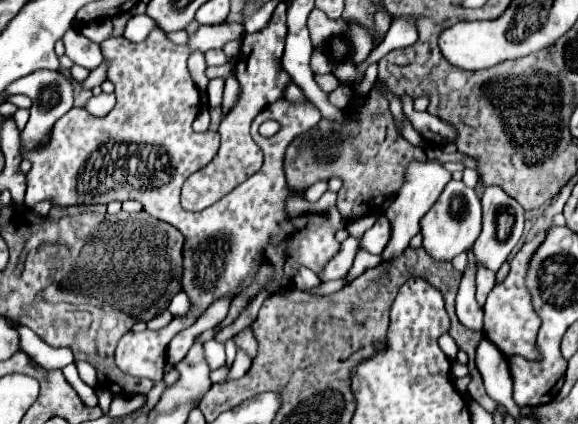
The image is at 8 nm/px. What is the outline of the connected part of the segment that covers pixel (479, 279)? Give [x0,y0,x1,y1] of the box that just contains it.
[476,265,496,305]

